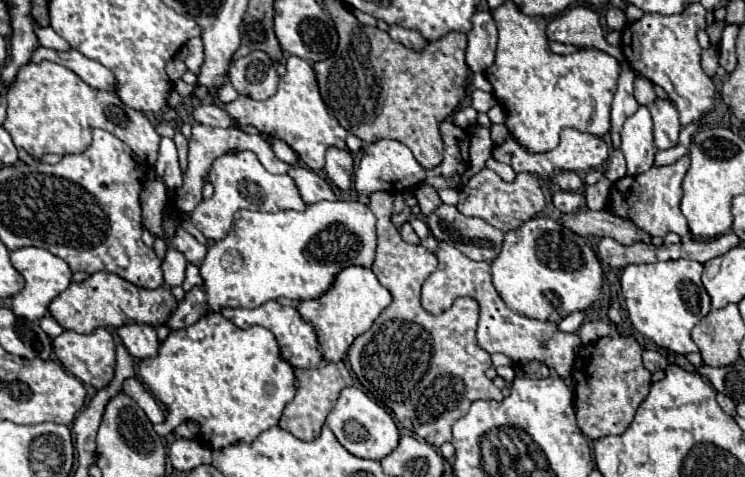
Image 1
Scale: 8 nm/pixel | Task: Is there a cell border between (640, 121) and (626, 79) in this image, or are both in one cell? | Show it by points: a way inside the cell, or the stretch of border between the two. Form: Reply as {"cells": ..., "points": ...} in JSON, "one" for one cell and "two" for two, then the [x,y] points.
{"cells":"two","points":[[620,149],[621,132],[625,120],[628,119],[628,117],[634,115],[634,113],[636,113],[636,111],[638,111],[638,109],[641,106]]}

